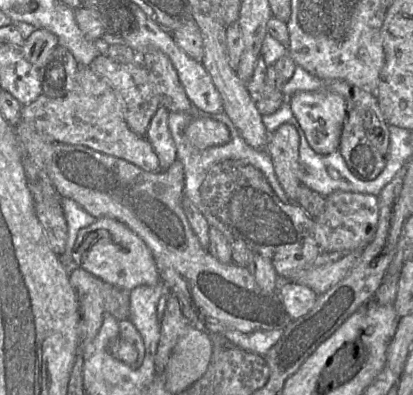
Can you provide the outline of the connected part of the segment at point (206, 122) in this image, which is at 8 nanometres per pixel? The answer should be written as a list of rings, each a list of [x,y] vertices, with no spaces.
[[[208,118],[192,120],[185,128],[185,137],[198,150],[226,144],[230,140],[227,126]]]

